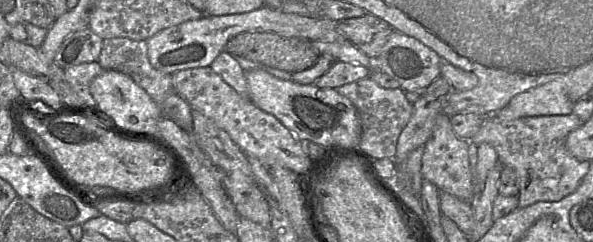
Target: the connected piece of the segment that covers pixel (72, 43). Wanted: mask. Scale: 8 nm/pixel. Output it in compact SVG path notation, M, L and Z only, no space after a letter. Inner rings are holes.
M89 27L69 35L54 57L55 63L63 69L99 59L103 39Z

